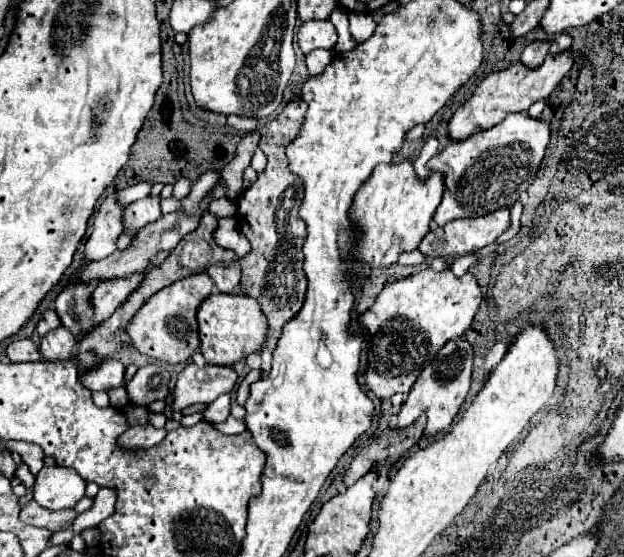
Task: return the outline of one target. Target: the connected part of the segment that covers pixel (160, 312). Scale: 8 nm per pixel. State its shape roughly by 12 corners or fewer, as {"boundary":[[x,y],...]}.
{"boundary":[[206,273],[154,293],[126,325],[140,353],[184,363],[200,345]]}

